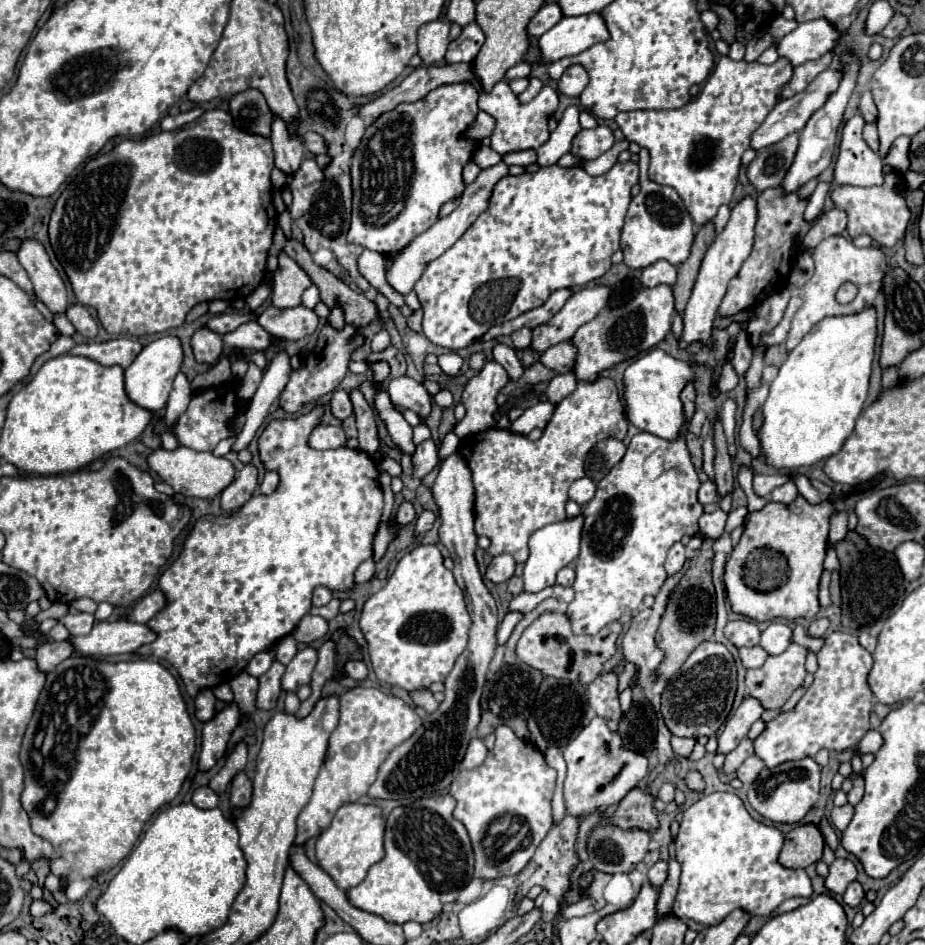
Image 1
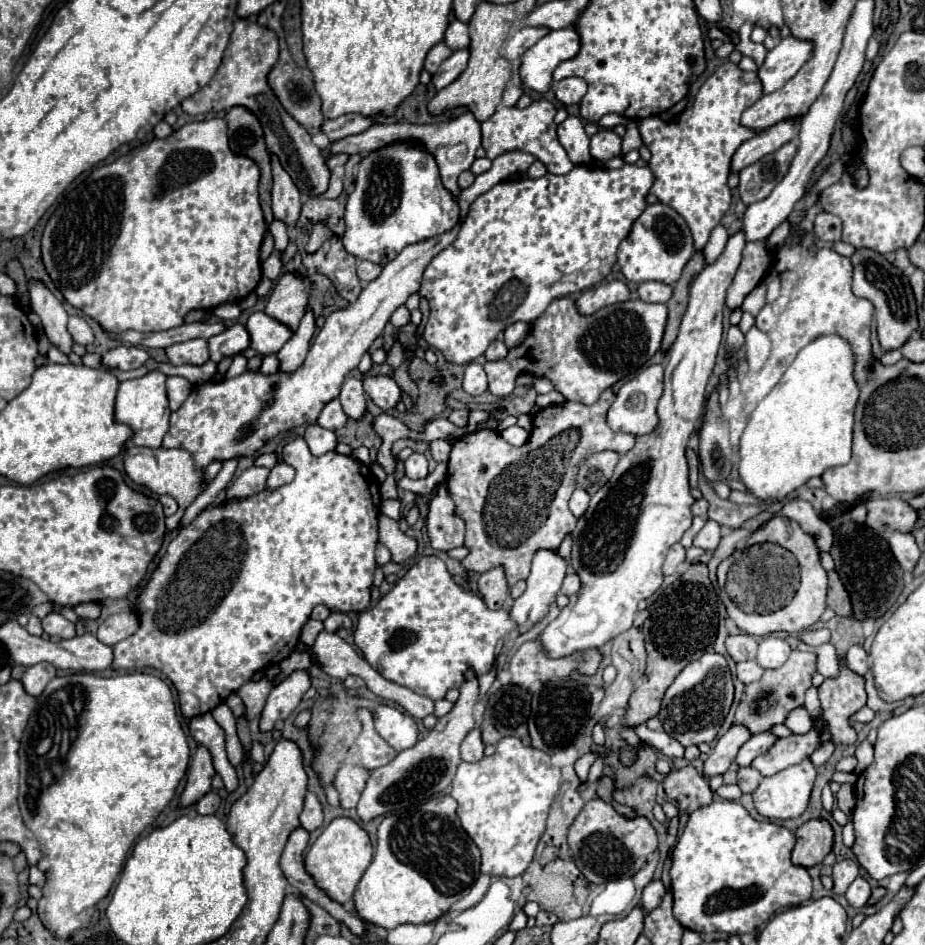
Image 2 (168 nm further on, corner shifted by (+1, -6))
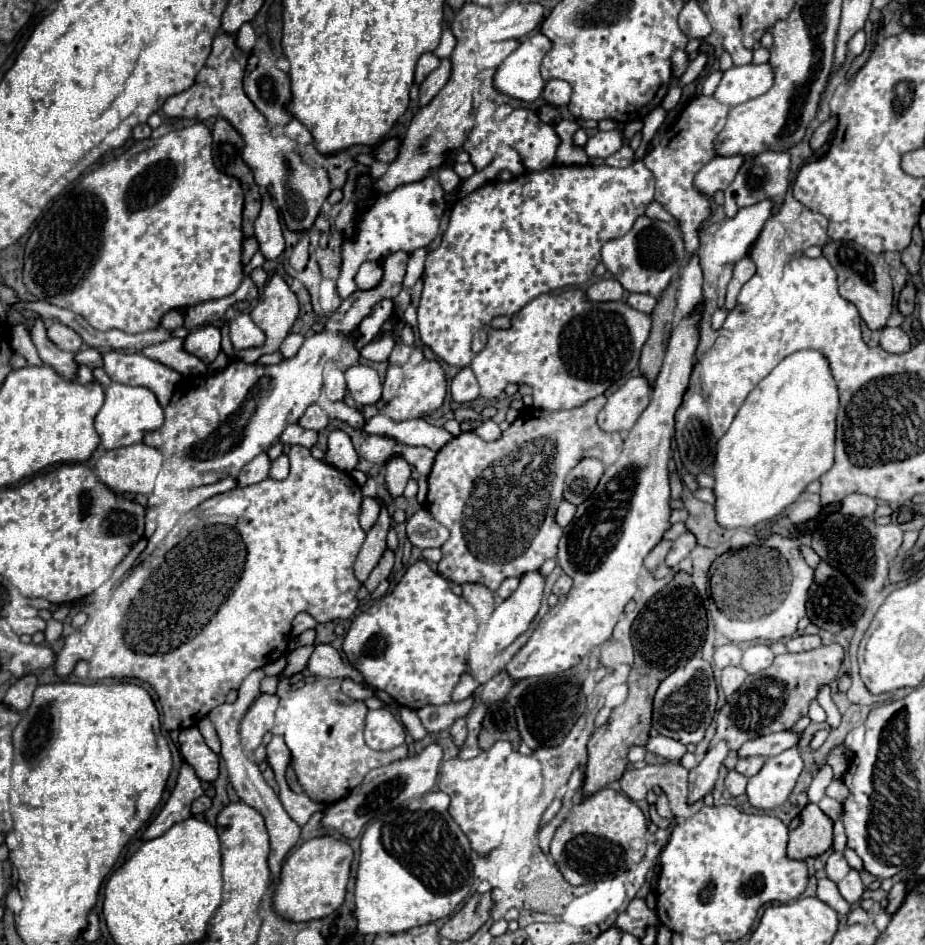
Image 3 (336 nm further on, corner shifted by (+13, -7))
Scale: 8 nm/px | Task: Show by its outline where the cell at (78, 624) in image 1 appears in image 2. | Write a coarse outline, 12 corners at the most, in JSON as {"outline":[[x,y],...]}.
{"outline":[[51,613],[41,627],[51,637],[75,637],[75,625],[59,613]]}

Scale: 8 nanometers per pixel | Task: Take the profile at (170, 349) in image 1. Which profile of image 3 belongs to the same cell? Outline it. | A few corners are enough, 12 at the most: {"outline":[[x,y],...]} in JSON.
{"outline":[[113,382],[95,428],[105,450],[139,444],[163,424],[145,386]]}

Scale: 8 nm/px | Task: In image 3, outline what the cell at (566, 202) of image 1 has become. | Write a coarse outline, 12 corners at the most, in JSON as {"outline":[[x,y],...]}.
{"outline":[[643,162],[551,166],[455,202],[421,342],[453,366],[591,280],[653,200]]}

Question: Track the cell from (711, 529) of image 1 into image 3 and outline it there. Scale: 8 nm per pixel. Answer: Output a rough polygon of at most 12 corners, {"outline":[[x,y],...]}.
{"outline":[[693,532],[681,534],[673,542],[667,562],[675,568],[685,556],[689,556],[697,538]]}

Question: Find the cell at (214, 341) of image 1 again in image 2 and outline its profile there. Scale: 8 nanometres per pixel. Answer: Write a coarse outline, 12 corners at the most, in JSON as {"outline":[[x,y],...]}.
{"outline":[[191,339],[165,349],[171,365],[209,361],[207,339]]}

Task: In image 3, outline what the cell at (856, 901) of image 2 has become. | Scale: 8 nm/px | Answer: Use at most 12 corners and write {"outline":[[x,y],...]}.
{"outline":[[849,870],[837,886],[849,904],[859,902],[863,886],[857,870]]}

